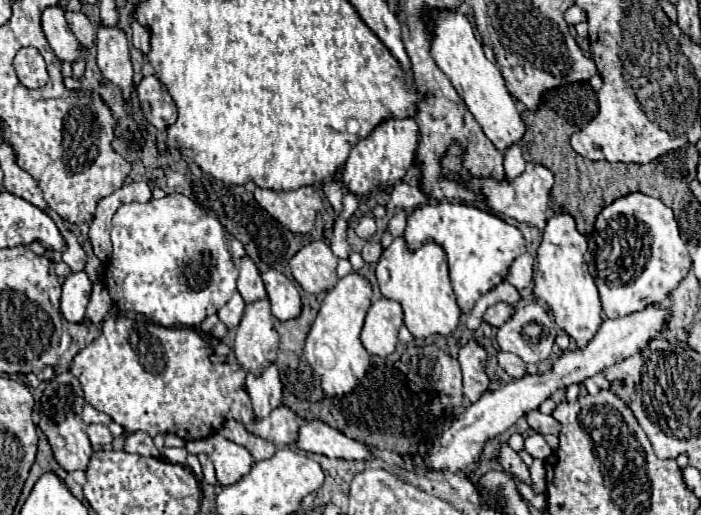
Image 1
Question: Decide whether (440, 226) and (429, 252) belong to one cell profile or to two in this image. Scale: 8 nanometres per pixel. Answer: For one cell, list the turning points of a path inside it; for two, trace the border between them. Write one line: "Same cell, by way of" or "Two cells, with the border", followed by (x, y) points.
Two cells, with the border (403, 236), (410, 249), (413, 250), (420, 248), (423, 242), (436, 242), (444, 248), (449, 267), (449, 278), (461, 314)

